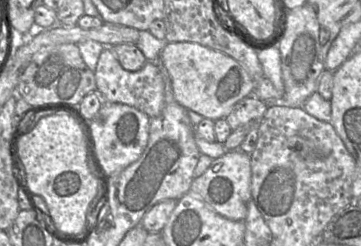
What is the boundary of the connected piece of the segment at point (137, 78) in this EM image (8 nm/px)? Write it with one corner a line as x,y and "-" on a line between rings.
113,47
101,52
94,71
97,90
104,103
121,103
132,106
149,118
158,116
164,107
164,81
157,63
147,61
138,71
127,71
119,63

